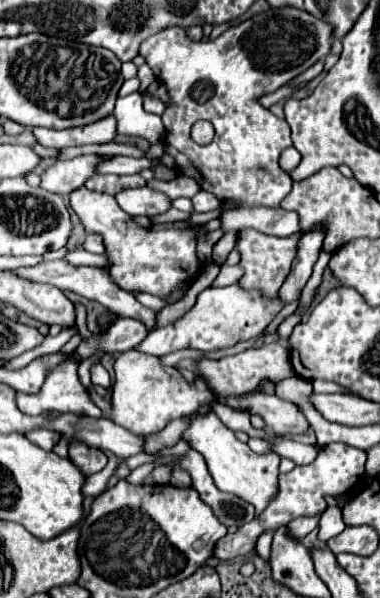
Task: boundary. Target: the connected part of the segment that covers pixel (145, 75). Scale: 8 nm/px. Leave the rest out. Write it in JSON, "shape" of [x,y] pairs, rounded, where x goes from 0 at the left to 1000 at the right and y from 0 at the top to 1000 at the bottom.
{"shape":[[[379,107],[363,114],[361,129],[368,134],[368,154],[382,152],[395,139],[408,135],[408,125],[387,107]]]}

